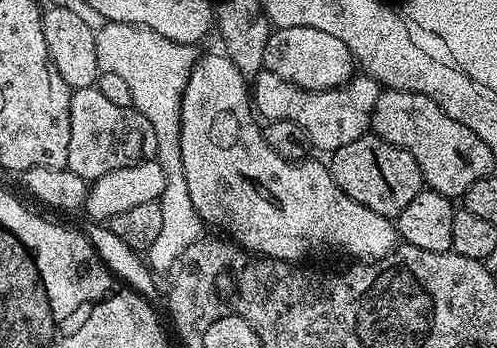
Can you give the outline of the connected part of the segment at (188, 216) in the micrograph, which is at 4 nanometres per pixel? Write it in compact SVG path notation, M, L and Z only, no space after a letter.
M106 22L104 28L95 32L96 59L103 73L120 75L132 90L132 106L140 115L152 123L156 131L156 160L164 167L166 186L161 197L160 212L164 224L160 226L157 239L148 250L148 265L155 274L169 274L177 266L184 251L200 240L204 233L204 222L192 207L188 195L188 179L184 179L184 167L180 159L180 123L182 122L182 96L190 73L194 70L196 49L192 45L181 45L156 35L156 31L128 23Z

